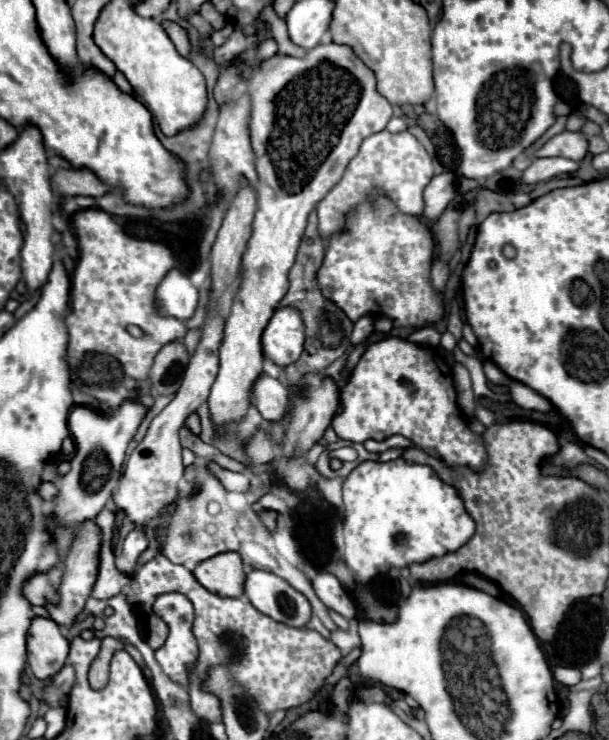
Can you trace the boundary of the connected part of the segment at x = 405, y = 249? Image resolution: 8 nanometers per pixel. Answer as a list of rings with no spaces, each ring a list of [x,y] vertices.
[[[376,194],[370,204],[360,204],[348,214],[348,222],[342,234],[328,240],[324,264],[318,270],[320,290],[324,290],[324,296],[332,298],[332,302],[336,302],[336,306],[340,306],[348,314],[348,318],[352,318],[352,322],[356,322],[364,314],[376,314],[376,318],[392,318],[394,326],[424,326],[428,322],[440,320],[444,314],[442,296],[430,286],[432,254],[434,238],[428,226],[416,216],[398,212],[392,200],[384,194]]]

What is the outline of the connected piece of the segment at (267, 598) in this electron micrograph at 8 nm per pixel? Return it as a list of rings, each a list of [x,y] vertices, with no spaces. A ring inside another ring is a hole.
[[[252,570],[246,576],[244,592],[250,604],[262,614],[288,626],[306,626],[312,608],[310,602],[288,582],[266,570]]]

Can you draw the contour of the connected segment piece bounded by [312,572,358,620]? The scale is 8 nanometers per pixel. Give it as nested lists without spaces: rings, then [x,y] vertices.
[[[318,572],[312,578],[312,586],[316,596],[332,610],[336,610],[338,614],[342,614],[346,620],[352,620],[358,616],[358,608],[352,602],[350,594],[342,588],[342,584],[336,580],[336,576],[326,574],[326,572]]]

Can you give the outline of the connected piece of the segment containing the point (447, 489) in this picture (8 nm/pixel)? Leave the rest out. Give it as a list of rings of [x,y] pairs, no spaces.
[[[404,458],[390,462],[360,462],[344,480],[344,508],[346,518],[342,526],[343,534],[334,534],[334,543],[340,554],[343,550],[344,560],[356,572],[360,584],[366,584],[378,572],[388,572],[388,568],[404,568],[444,556],[448,552],[456,552],[474,536],[476,530],[476,524],[466,512],[458,490],[442,482],[430,466],[408,464]]]

